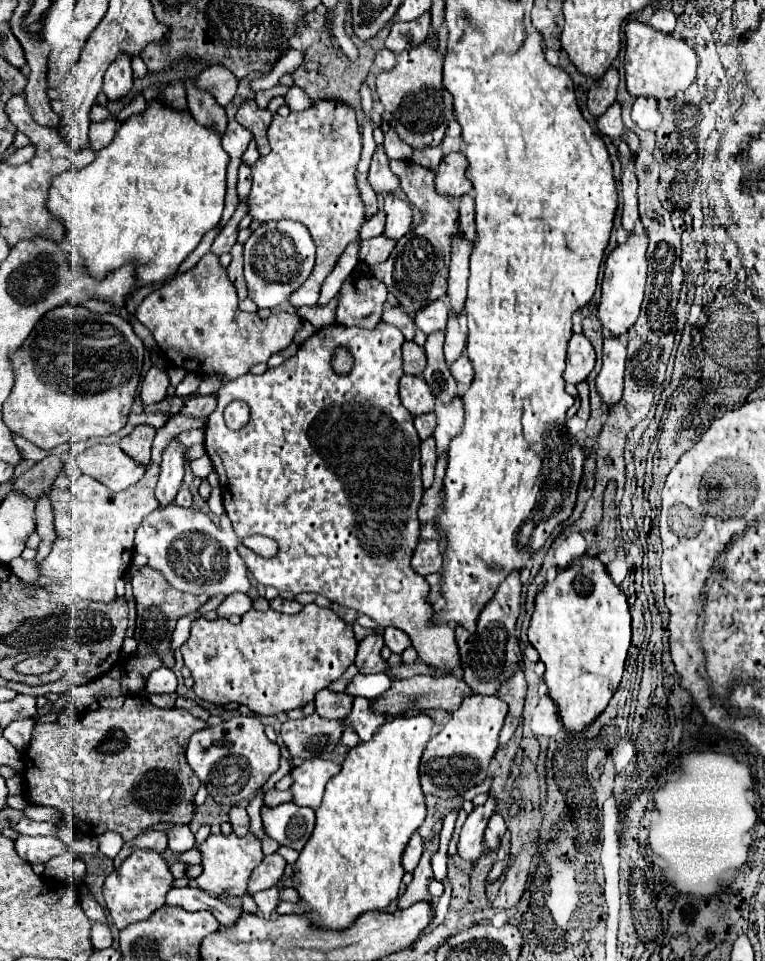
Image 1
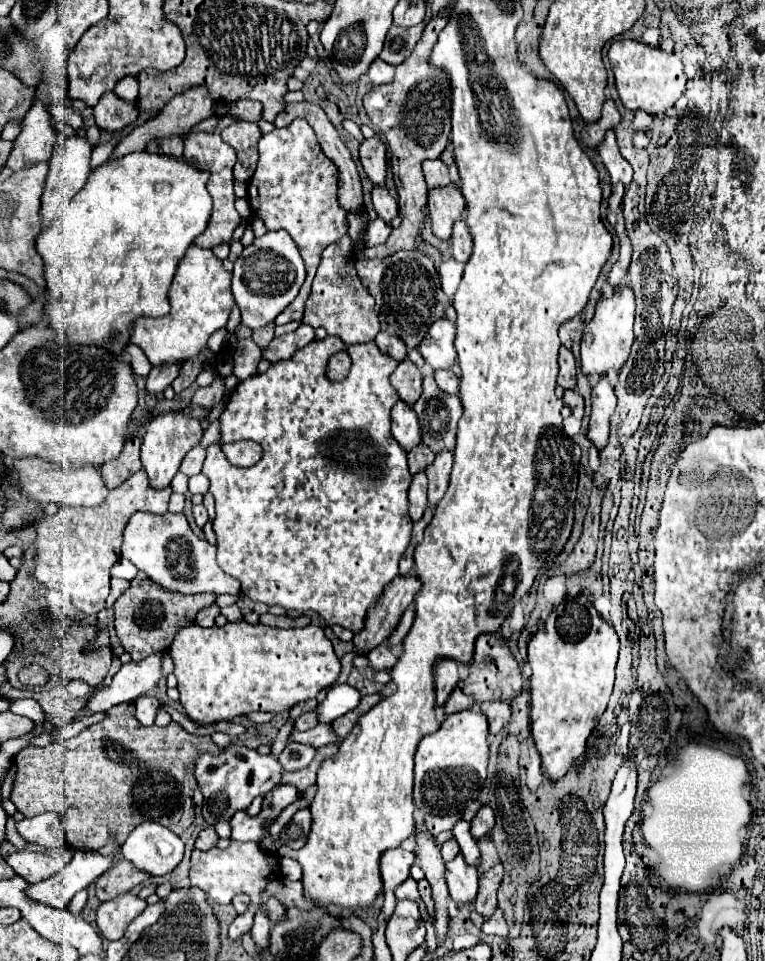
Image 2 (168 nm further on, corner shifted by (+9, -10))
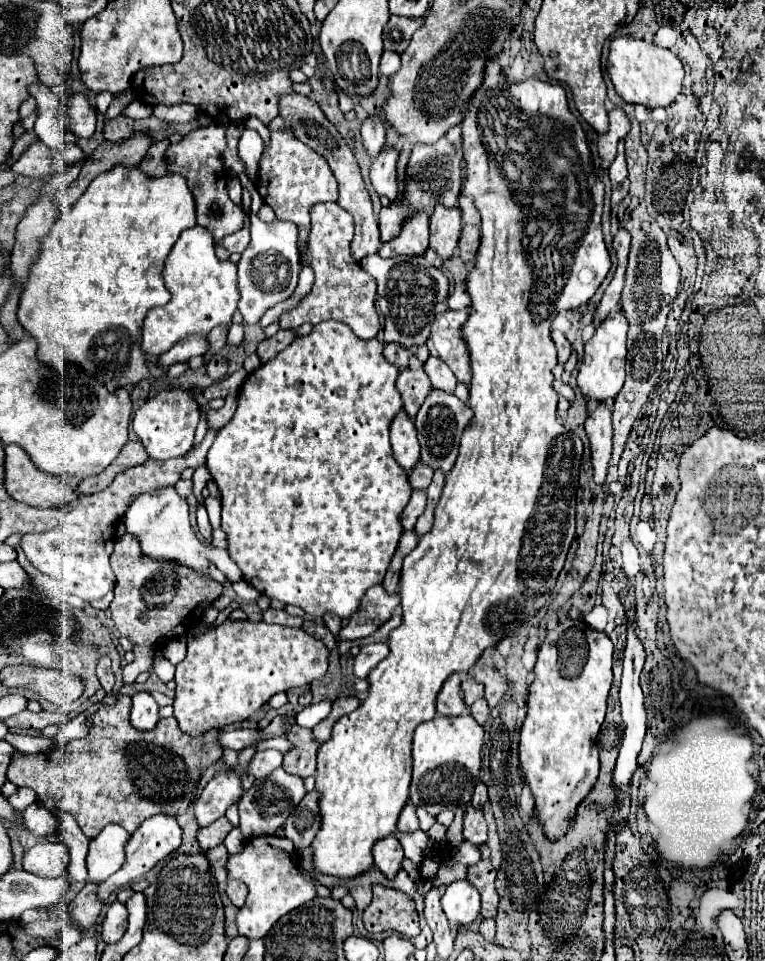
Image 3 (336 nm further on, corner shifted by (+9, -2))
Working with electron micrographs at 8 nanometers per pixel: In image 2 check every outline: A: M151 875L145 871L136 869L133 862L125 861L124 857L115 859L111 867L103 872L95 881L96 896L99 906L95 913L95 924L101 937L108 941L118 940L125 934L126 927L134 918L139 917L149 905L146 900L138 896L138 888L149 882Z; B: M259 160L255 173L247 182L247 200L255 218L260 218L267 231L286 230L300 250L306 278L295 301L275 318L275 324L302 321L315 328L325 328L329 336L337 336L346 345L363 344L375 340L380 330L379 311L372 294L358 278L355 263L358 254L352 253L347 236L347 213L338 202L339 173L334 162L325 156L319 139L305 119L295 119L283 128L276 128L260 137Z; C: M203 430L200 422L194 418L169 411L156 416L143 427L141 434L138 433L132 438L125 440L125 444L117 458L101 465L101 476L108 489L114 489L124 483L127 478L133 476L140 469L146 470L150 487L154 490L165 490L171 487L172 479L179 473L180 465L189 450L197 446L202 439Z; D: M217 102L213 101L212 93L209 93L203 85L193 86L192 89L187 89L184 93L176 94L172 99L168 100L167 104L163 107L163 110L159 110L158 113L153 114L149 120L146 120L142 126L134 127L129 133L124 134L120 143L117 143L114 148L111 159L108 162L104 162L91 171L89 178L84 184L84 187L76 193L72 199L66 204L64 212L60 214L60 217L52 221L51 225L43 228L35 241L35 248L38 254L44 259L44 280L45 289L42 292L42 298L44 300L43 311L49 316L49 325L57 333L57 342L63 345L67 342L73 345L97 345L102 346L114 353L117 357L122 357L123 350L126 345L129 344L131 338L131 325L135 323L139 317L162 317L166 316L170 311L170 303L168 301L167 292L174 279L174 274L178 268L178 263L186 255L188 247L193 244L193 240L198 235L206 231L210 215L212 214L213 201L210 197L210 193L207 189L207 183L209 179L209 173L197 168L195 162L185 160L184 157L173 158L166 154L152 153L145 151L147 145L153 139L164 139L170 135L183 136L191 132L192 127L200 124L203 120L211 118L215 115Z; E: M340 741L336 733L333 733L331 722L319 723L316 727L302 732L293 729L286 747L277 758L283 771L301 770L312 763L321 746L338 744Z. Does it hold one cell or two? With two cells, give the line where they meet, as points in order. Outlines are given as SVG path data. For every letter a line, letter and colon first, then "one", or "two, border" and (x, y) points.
A: two, border (137, 890), (123, 891), (113, 898), (99, 903)
B: two, border (346, 235), (330, 243), (321, 252), (320, 261), (304, 302), (301, 320)
C: two, border (141, 434), (139, 455), (143, 468)
D: two, border (144, 150), (131, 151), (120, 157), (111, 158)
E: two, border (288, 740), (312, 745), (317, 750)

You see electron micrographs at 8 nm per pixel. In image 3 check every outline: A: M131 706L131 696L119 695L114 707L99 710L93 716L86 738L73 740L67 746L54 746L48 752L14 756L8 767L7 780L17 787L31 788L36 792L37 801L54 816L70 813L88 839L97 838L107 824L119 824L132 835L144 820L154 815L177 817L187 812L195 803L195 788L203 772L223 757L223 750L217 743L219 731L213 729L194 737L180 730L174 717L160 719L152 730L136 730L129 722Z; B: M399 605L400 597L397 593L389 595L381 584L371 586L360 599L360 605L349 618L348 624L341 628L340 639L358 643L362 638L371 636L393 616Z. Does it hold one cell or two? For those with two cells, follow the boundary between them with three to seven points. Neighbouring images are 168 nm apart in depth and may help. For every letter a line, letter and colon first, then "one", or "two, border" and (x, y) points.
A: one
B: one

